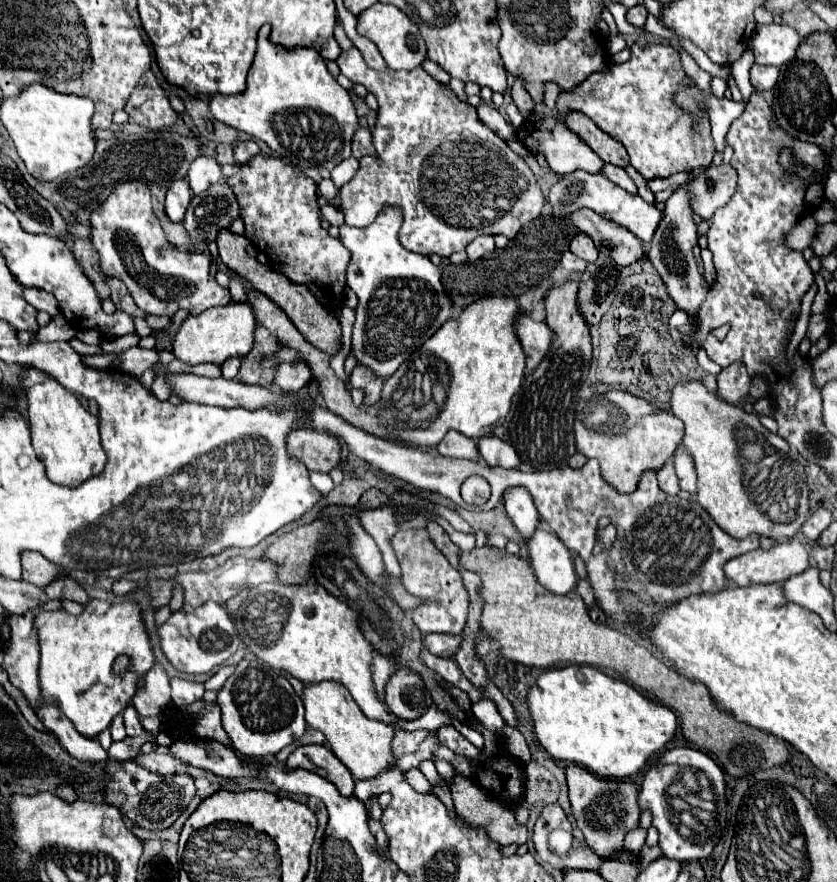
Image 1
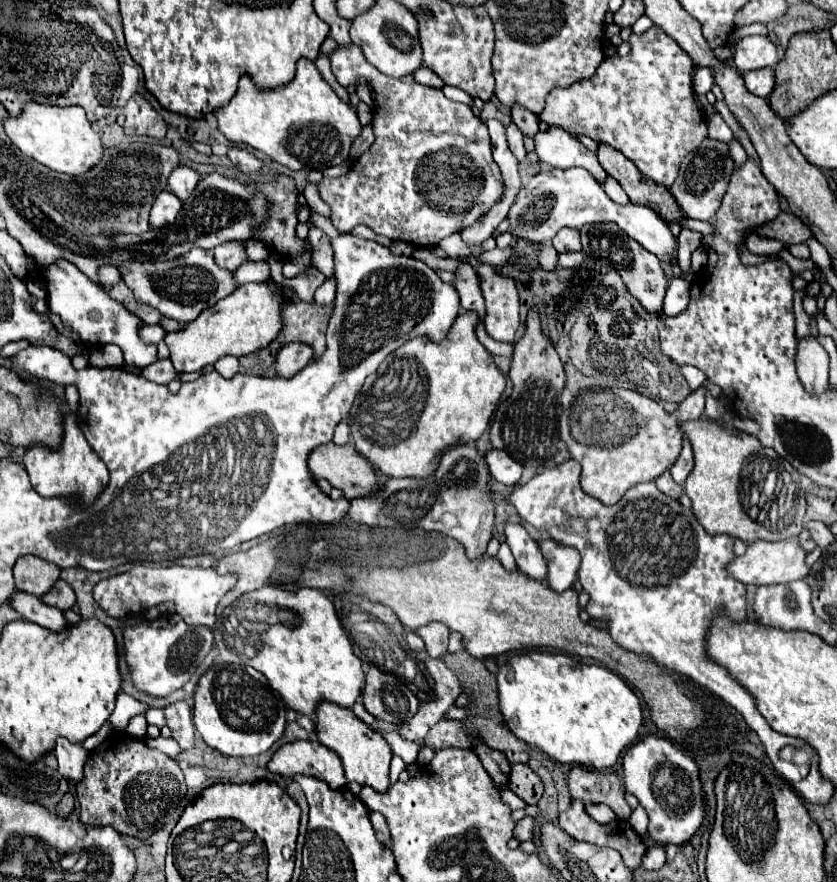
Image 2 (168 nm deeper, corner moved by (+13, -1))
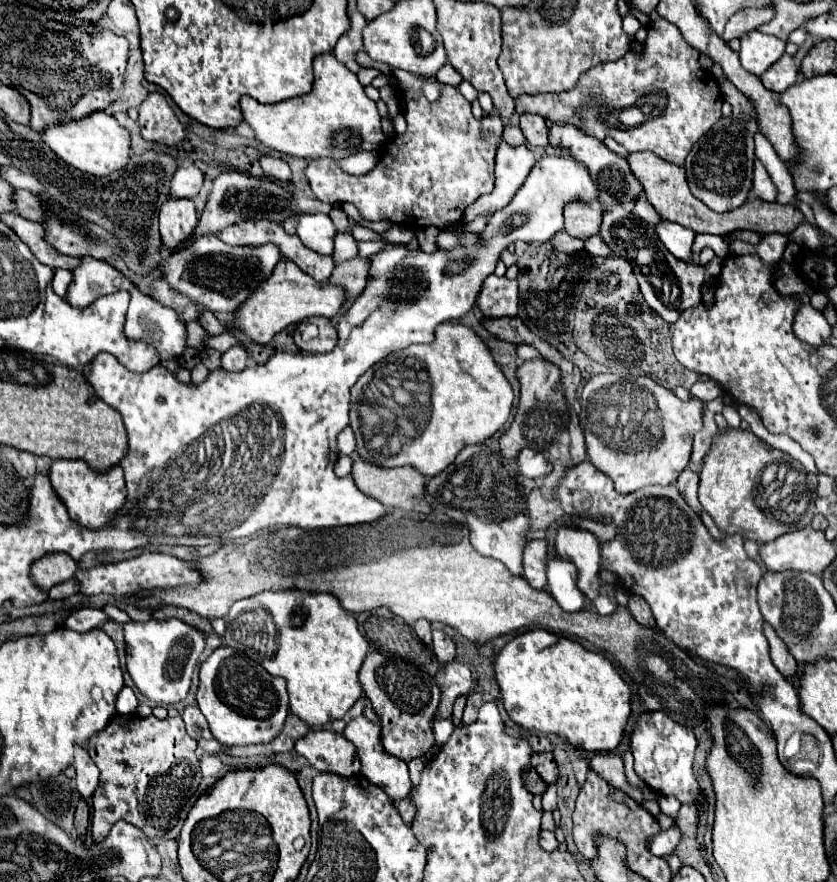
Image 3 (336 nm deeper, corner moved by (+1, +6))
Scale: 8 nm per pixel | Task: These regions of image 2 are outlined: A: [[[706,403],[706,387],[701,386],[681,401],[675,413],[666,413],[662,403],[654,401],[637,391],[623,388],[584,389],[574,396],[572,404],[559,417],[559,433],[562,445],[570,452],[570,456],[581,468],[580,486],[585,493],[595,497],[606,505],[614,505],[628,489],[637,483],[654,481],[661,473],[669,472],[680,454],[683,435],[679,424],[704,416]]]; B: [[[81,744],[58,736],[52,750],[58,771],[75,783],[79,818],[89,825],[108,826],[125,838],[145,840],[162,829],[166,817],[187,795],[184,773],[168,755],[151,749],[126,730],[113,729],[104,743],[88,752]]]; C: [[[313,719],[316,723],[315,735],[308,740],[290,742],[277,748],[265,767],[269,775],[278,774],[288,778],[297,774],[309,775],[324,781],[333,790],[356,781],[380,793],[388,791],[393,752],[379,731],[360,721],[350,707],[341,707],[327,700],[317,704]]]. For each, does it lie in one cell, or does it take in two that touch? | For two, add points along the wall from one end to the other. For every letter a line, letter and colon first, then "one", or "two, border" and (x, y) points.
A: one
B: two, border (89, 752), (83, 768), (83, 774), (75, 783)
C: two, border (313, 735), (324, 747), (329, 748), (338, 757), (345, 778), (349, 783)

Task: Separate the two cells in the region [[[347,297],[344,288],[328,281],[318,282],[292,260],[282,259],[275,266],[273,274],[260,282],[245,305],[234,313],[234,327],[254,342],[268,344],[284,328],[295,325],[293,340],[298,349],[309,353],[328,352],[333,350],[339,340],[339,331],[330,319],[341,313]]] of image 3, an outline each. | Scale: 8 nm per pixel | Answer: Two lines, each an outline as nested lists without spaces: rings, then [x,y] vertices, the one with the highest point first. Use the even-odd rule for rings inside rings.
[[[282,259],[275,266],[273,274],[260,282],[259,287],[249,296],[245,305],[234,313],[235,329],[250,337],[258,344],[268,344],[272,337],[290,325],[298,325],[311,316],[334,318],[343,310],[347,300],[344,288],[330,282],[318,282],[303,272],[292,260]]]
[[[311,316],[295,325],[293,340],[302,352],[323,353],[336,346],[339,331],[326,316]]]

